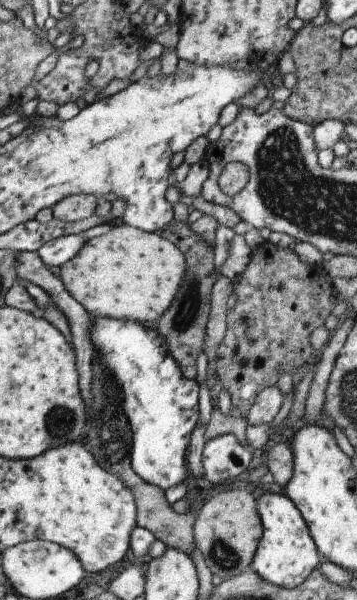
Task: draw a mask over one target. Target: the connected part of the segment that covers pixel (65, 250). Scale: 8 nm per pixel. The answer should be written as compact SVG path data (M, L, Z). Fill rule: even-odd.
M78 234L53 238L36 249L39 259L50 269L56 270L62 263L71 259L84 241Z

